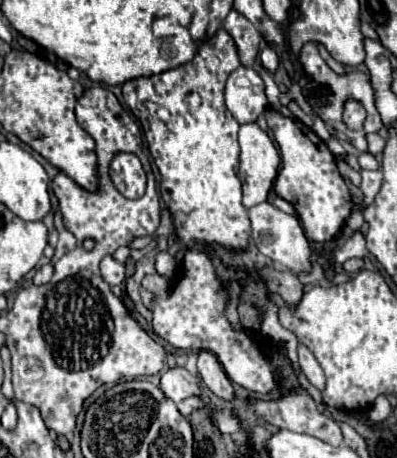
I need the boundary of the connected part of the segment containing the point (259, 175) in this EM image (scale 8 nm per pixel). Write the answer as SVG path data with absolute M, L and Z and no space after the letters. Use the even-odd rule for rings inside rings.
M257 123L241 125L239 129L241 145L241 167L239 177L243 183L243 207L251 209L267 199L273 181L279 171L281 157L269 139L269 135L259 129Z

